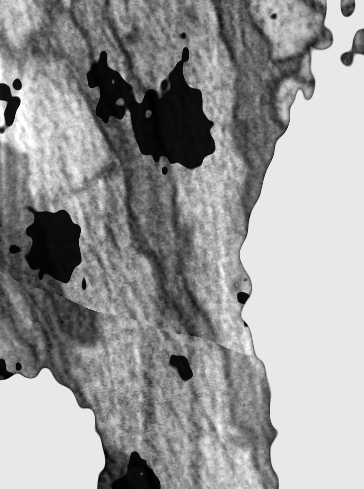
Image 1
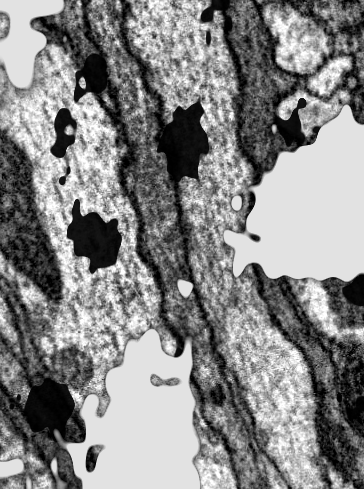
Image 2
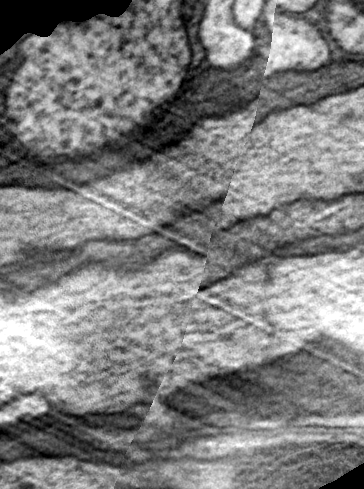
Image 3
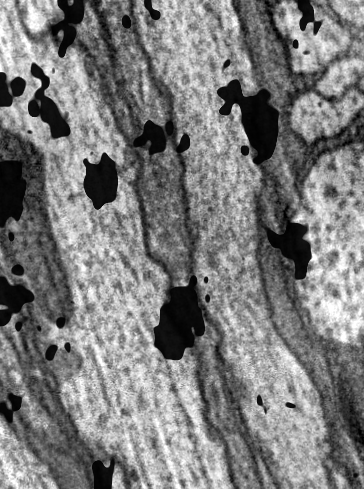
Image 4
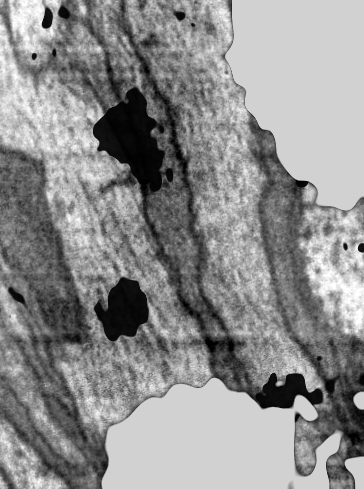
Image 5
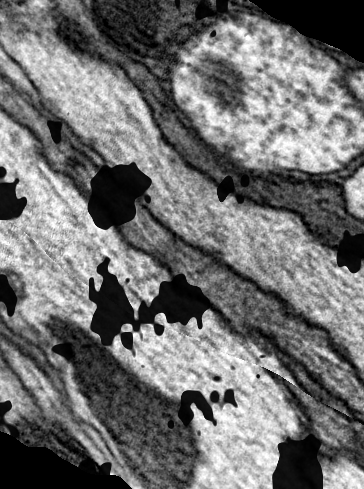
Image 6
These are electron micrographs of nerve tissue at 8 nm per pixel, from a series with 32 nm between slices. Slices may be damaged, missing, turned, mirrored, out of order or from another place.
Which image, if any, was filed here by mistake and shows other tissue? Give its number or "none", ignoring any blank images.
none

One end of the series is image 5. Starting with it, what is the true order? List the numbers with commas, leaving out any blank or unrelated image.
5, 1, 3, 4, 6, 2

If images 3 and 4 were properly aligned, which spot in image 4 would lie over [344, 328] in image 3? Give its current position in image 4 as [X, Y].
[38, 134]

